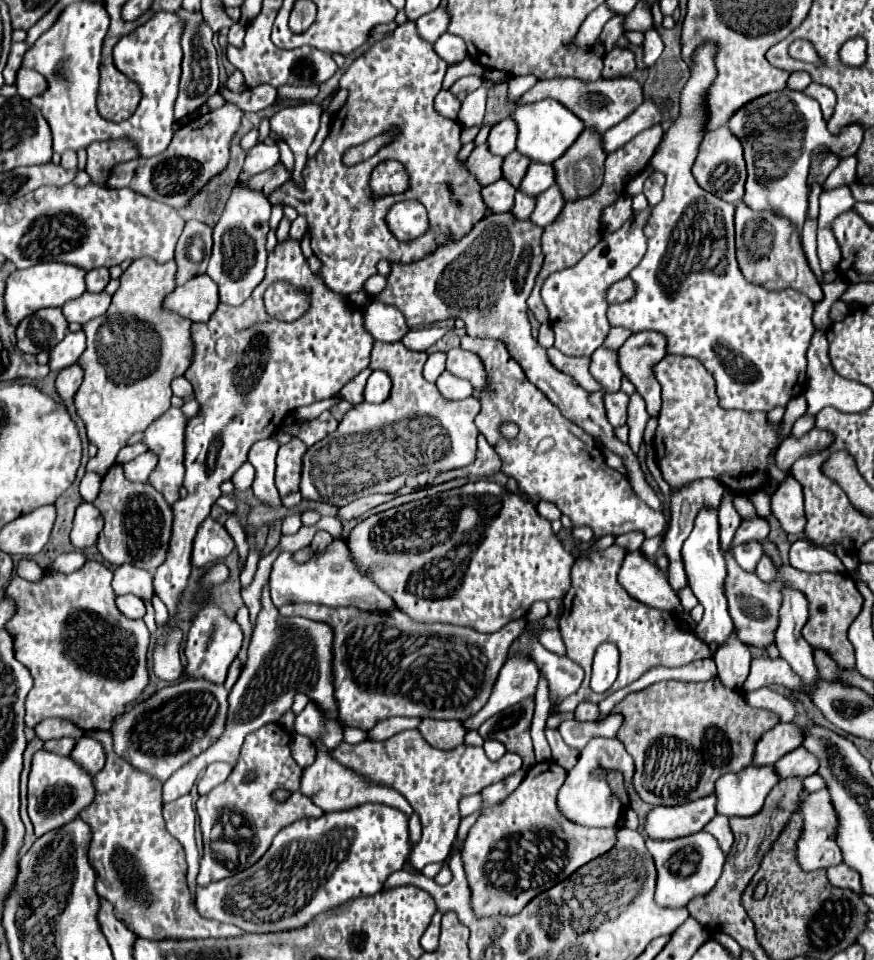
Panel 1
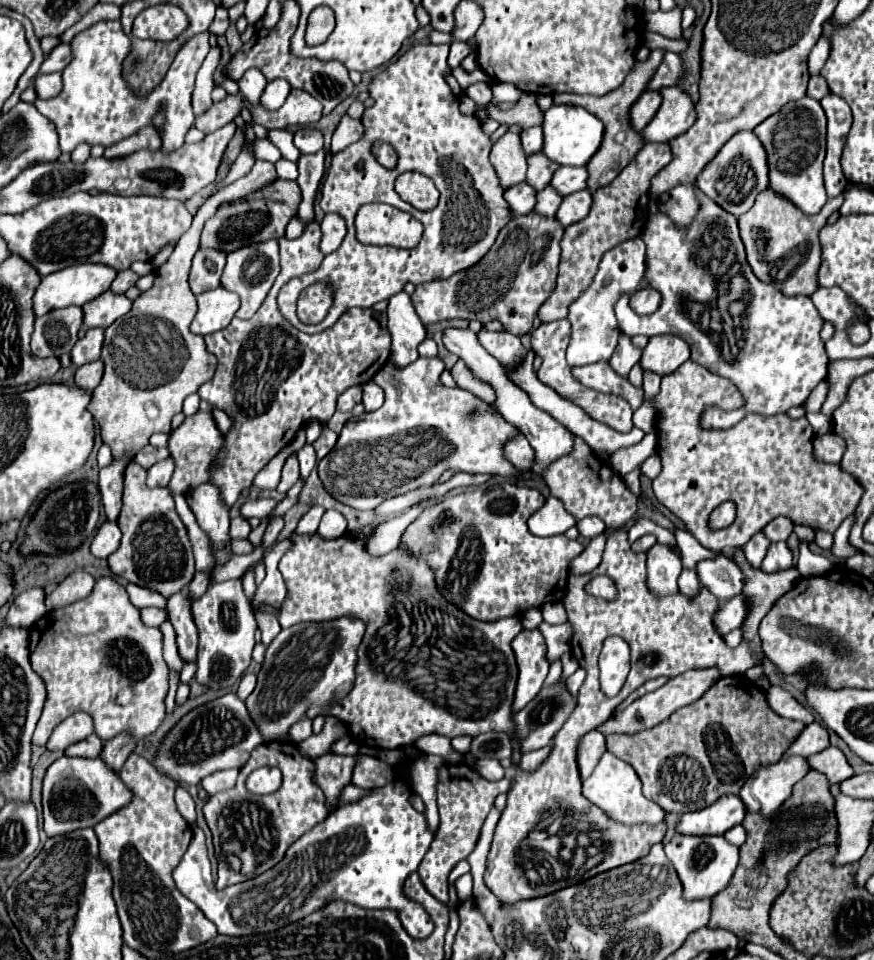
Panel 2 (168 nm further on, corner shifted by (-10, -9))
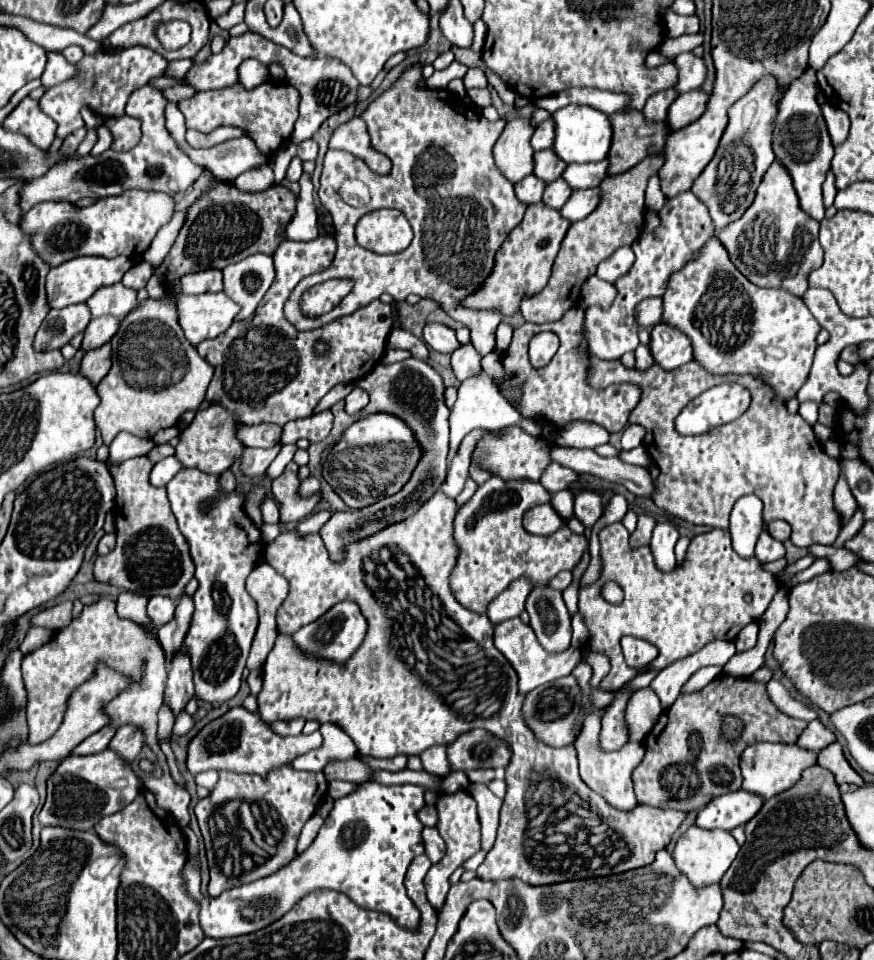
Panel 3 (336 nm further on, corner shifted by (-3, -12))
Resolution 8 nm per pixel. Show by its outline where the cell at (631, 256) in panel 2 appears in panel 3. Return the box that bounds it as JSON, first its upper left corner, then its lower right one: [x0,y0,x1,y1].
[597,246,635,282]

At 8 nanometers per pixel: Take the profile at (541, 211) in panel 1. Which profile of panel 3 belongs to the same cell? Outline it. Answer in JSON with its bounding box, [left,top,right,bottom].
[561,188,601,222]

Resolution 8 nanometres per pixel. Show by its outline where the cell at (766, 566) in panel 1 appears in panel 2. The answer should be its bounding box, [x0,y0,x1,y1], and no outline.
[760,541,792,571]

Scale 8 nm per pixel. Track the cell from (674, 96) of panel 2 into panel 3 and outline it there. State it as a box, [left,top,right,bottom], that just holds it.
[667,88,709,130]

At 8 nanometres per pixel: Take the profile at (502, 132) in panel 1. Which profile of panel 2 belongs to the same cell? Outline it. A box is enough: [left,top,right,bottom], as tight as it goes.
[520,127,542,155]

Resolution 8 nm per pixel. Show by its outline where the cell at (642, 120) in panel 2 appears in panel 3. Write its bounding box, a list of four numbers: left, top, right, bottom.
[643,88,679,122]

